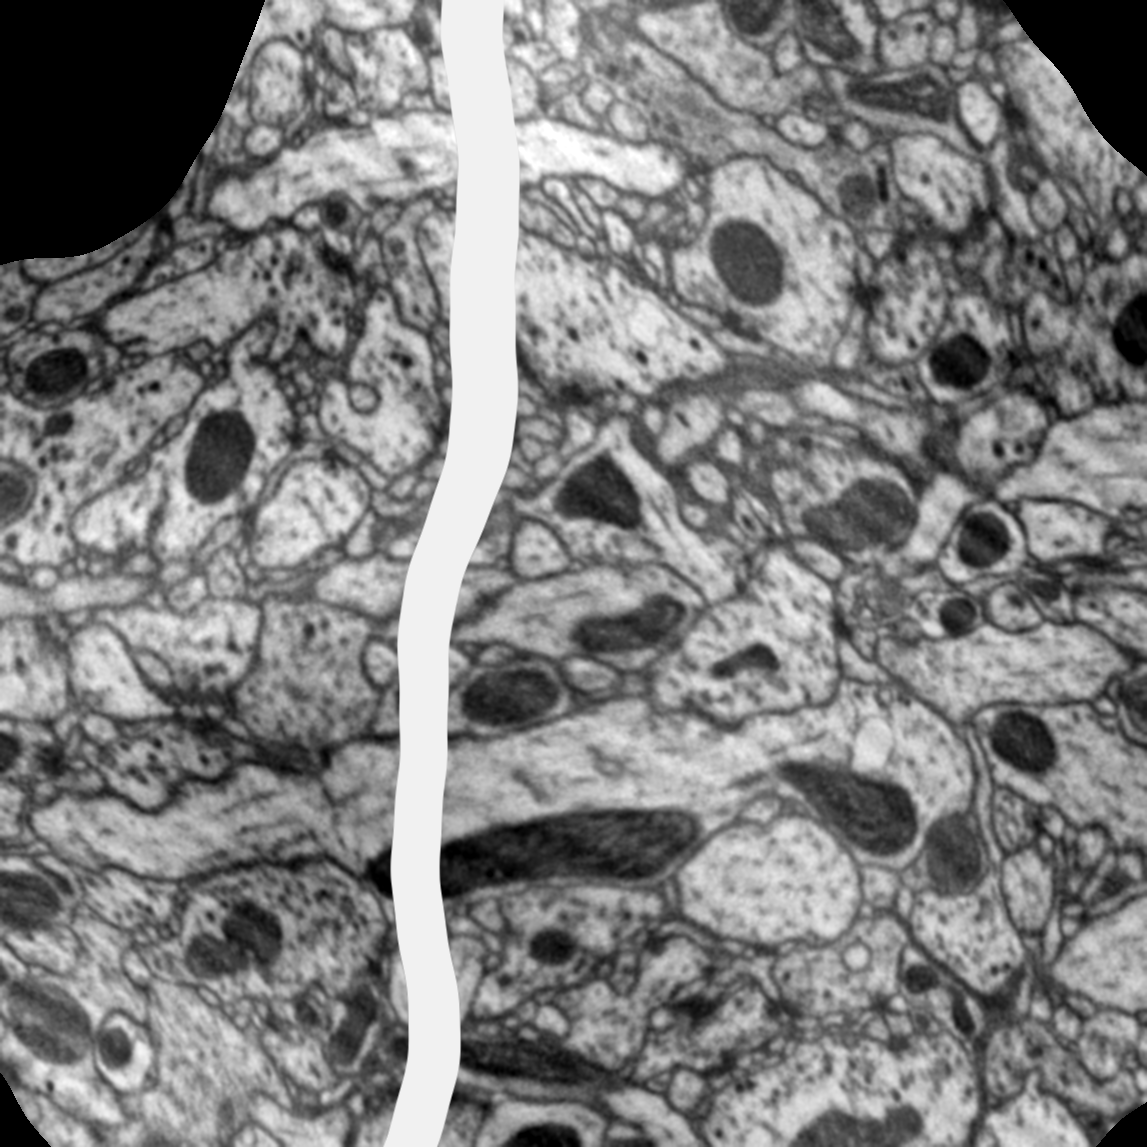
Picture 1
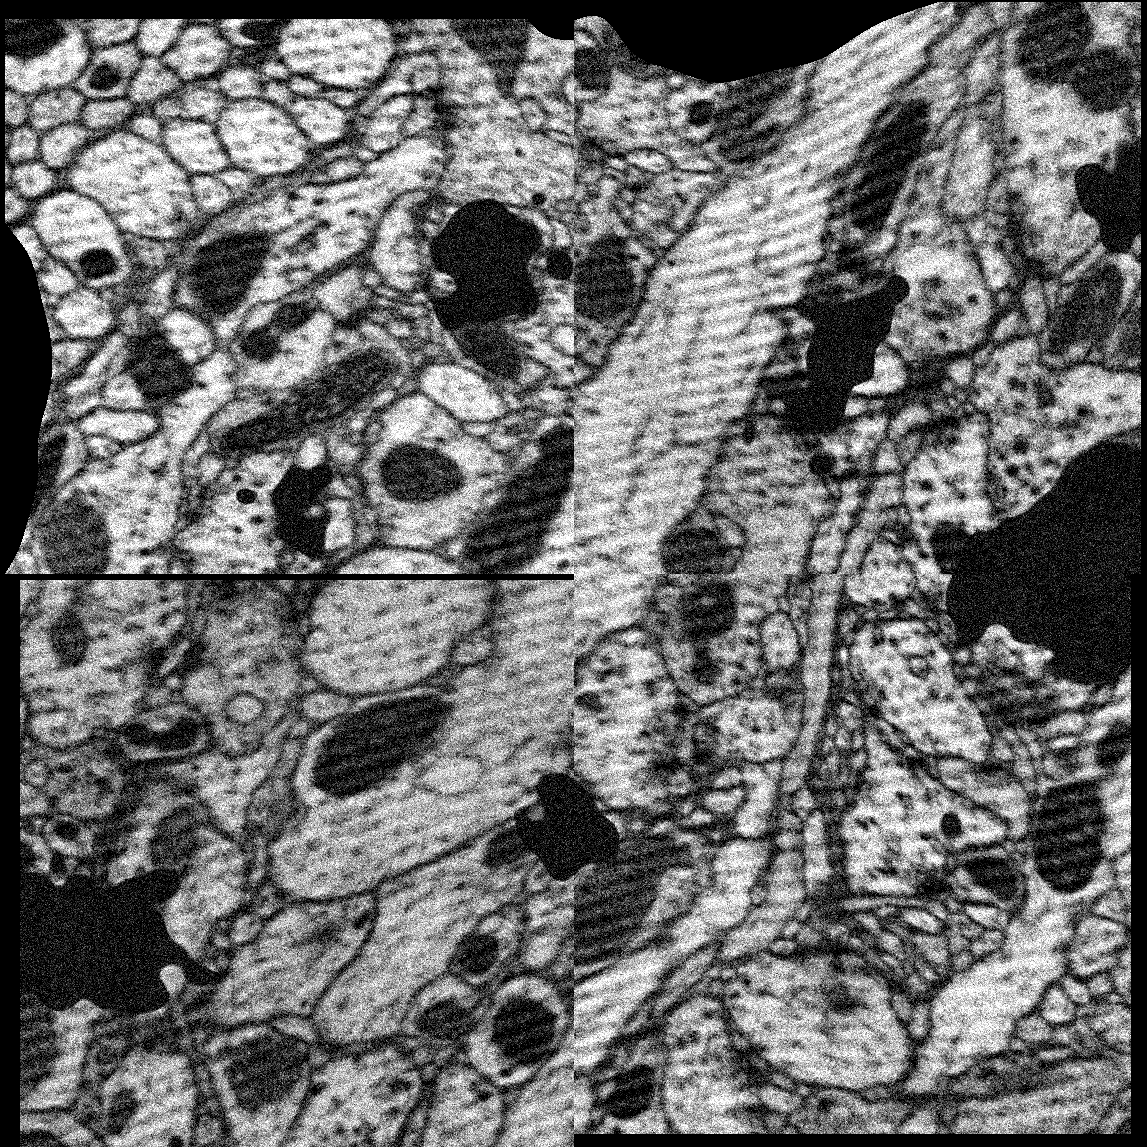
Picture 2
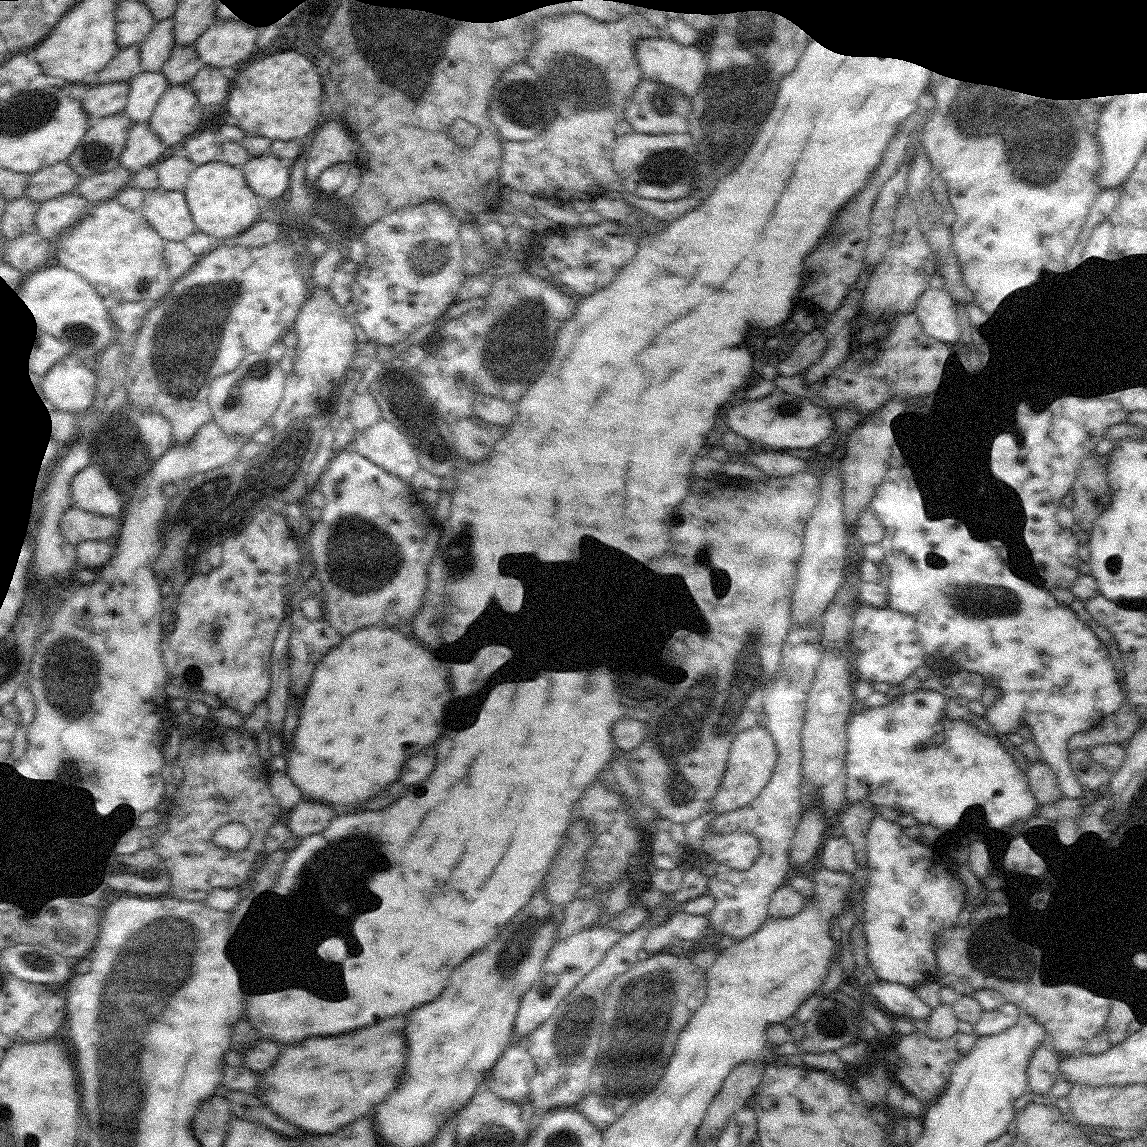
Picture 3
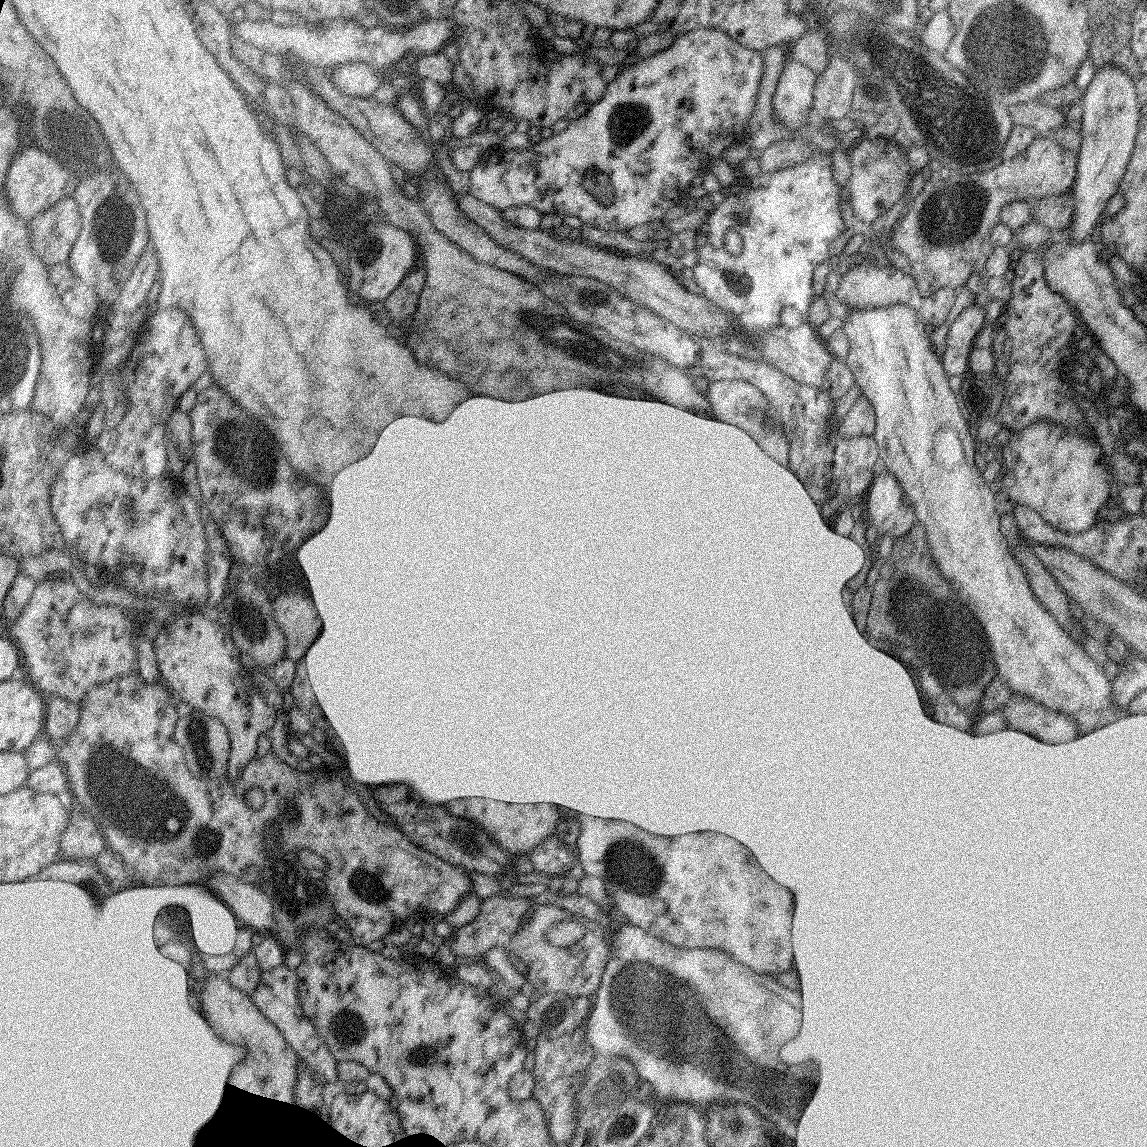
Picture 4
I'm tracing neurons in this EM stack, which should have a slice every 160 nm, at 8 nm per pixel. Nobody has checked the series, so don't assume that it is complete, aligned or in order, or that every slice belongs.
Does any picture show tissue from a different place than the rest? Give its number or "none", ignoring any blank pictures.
none

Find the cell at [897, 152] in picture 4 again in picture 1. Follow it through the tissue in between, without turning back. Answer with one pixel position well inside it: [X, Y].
[410, 281]

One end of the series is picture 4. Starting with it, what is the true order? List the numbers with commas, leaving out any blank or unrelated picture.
4, 3, 2, 1

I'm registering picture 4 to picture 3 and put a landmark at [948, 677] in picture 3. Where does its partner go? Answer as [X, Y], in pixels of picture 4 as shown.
[684, 202]

